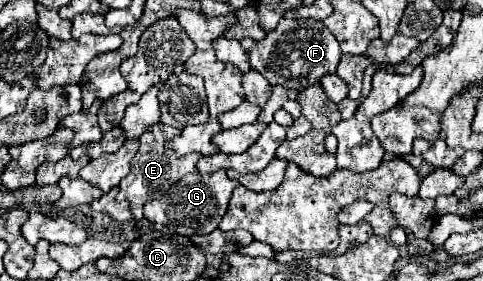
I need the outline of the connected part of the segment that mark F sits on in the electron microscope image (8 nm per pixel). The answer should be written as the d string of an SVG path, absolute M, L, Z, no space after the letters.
M282 18L276 30L268 32L266 38L268 48L244 48L250 60L250 66L260 72L272 86L282 84L294 90L304 90L306 86L320 82L320 78L328 72L336 70L340 60L340 46L336 36L318 20L286 20Z

